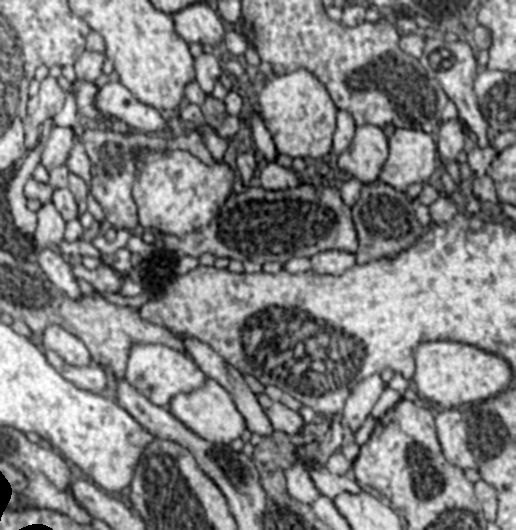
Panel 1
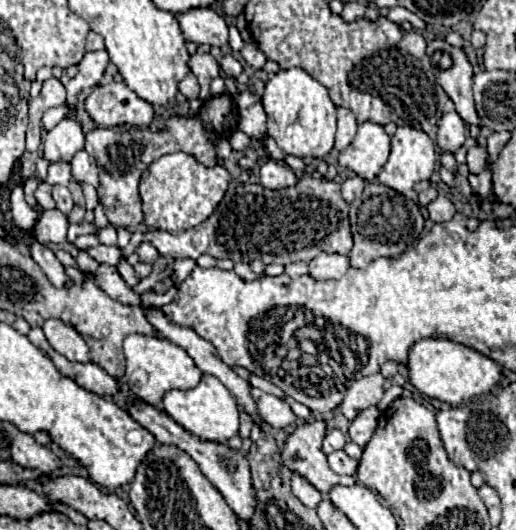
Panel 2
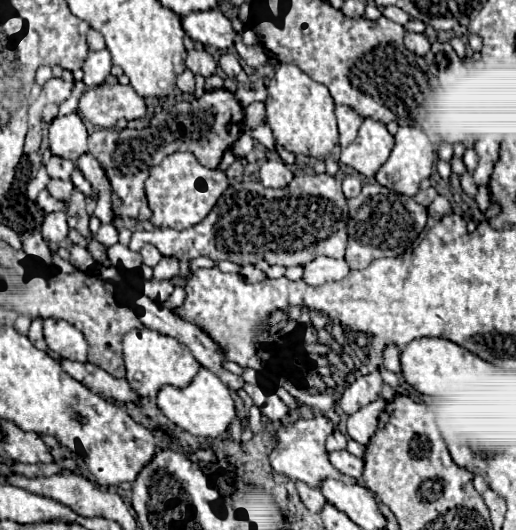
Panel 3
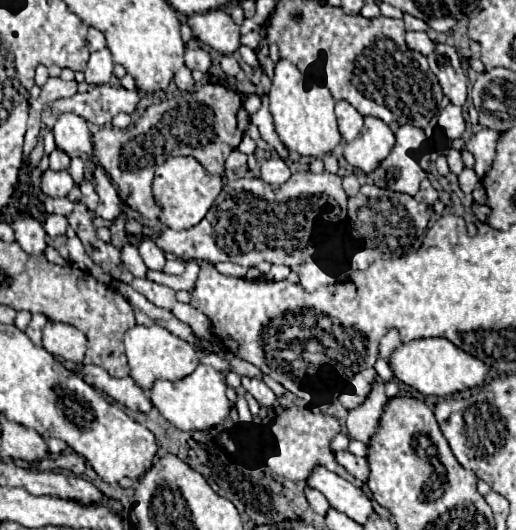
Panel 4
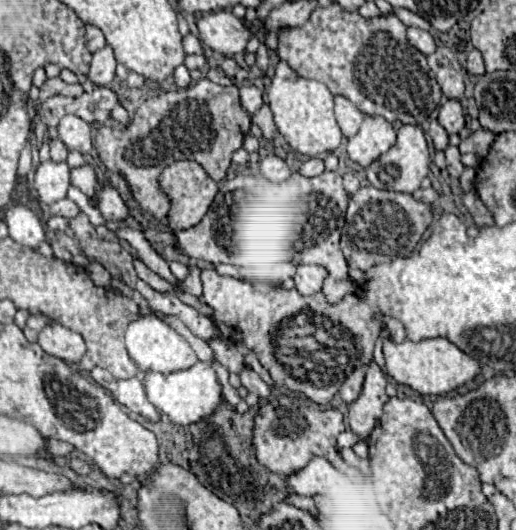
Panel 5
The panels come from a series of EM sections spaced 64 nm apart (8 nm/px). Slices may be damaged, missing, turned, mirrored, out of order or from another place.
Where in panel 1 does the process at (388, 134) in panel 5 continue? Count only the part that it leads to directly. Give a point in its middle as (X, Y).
(366, 157)

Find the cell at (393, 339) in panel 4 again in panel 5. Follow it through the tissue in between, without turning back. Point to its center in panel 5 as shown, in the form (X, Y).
(396, 329)

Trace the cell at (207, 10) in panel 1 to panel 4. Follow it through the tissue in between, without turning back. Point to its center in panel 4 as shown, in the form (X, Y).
(218, 29)

